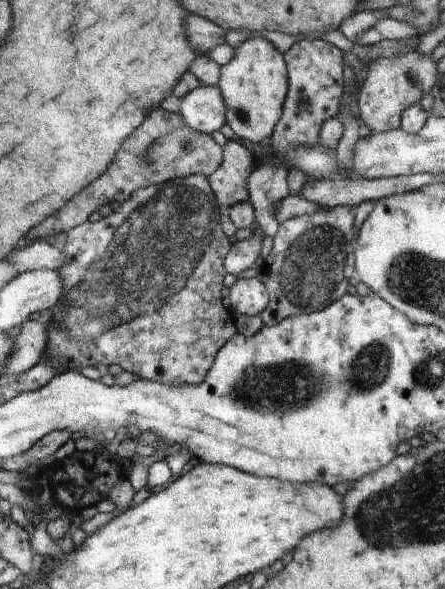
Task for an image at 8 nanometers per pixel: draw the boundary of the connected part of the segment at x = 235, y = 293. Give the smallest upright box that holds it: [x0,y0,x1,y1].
[229,278,271,316]

